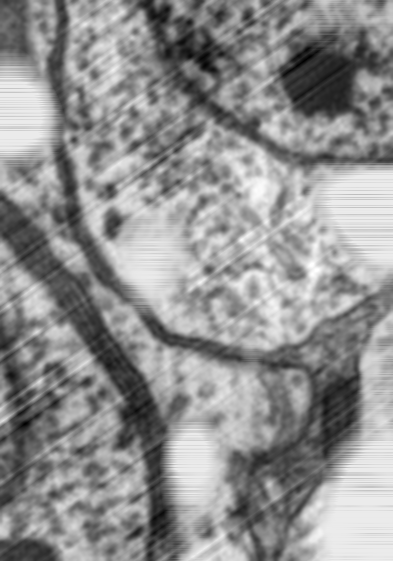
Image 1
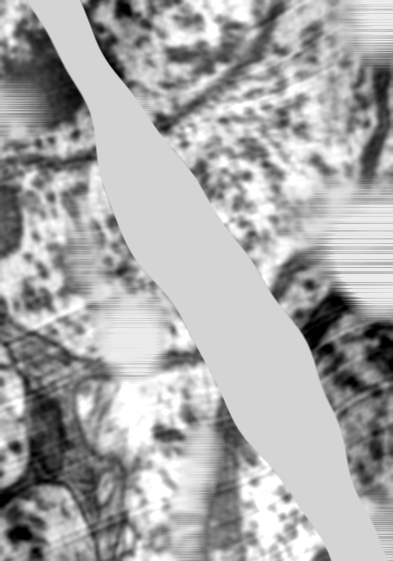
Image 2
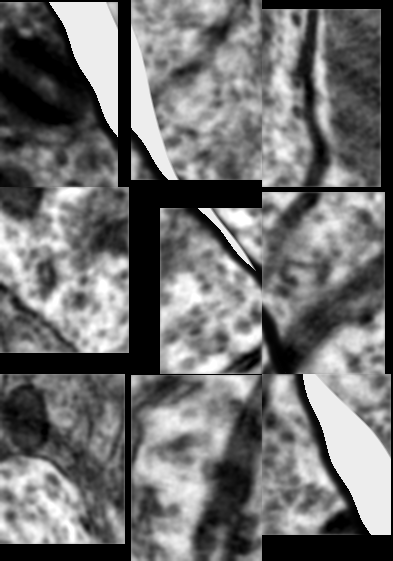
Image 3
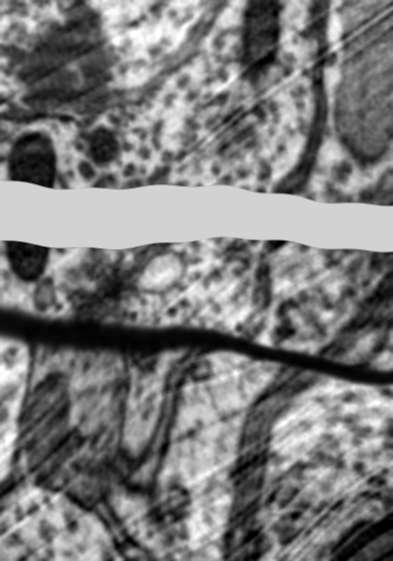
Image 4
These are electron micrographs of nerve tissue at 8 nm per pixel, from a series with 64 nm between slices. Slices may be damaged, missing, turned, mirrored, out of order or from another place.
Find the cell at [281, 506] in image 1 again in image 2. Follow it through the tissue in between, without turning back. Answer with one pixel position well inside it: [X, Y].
[104, 488]

